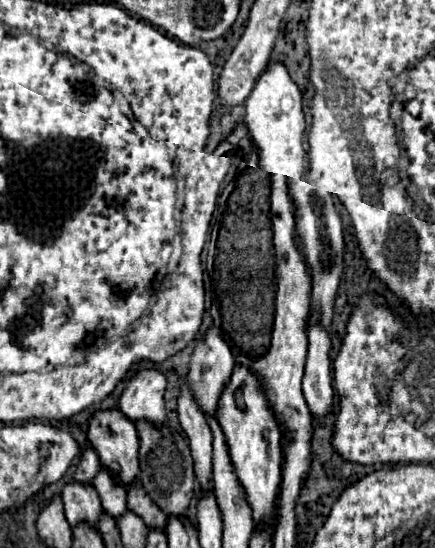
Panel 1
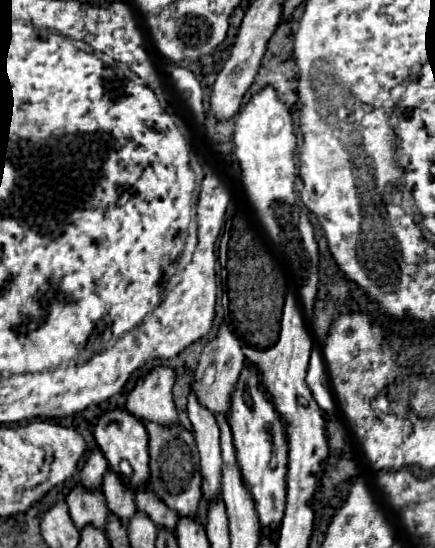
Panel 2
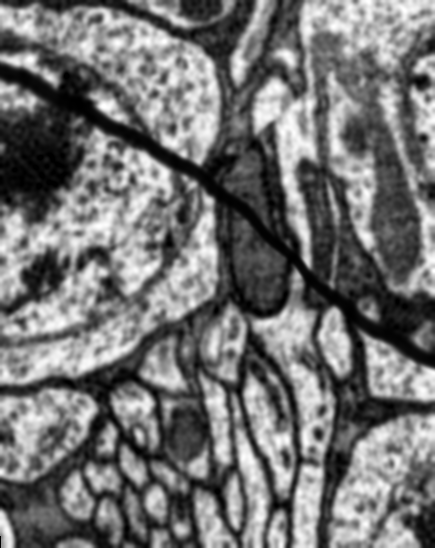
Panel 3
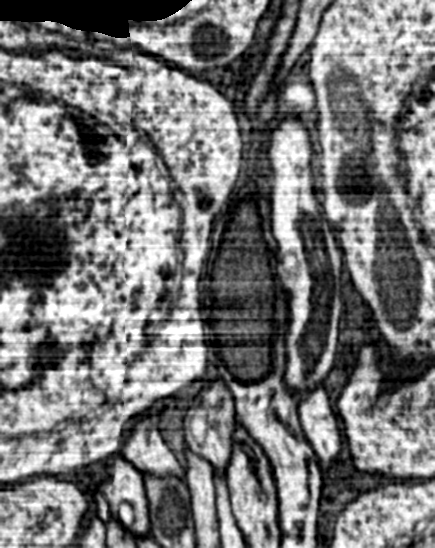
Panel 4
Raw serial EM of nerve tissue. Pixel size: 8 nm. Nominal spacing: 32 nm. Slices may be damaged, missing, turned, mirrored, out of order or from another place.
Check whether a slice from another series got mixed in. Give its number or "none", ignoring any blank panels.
none

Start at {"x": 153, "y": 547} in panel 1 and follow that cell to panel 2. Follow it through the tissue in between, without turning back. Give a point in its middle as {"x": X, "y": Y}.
{"x": 167, "y": 544}

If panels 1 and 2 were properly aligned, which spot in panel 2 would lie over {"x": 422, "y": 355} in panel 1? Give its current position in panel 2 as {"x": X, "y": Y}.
{"x": 406, "y": 354}

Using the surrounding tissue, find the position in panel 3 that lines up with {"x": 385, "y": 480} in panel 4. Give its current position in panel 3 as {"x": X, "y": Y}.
{"x": 402, "y": 405}

